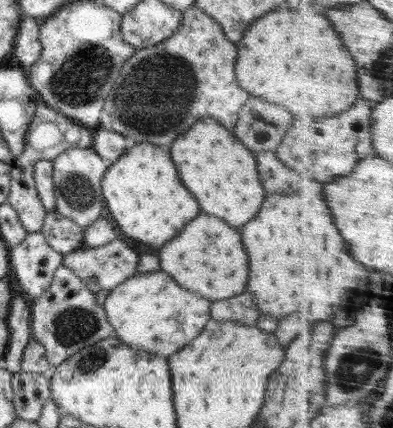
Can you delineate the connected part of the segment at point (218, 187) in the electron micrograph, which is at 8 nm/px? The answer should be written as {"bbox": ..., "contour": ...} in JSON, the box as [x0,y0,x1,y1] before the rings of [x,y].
{"bbox":[170,117,266,227],"contour":[[[212,117],[197,121],[187,133],[181,135],[170,147],[171,157],[185,188],[201,205],[201,213],[219,217],[231,227],[241,227],[251,221],[255,217],[255,209],[259,211],[266,199],[252,151]]]}

